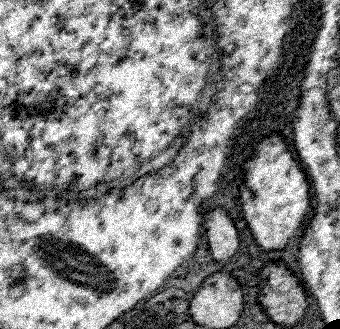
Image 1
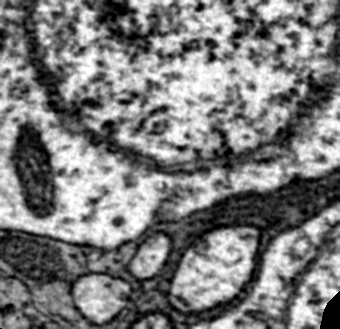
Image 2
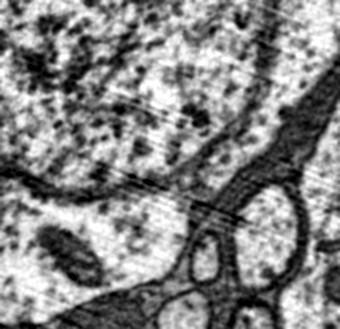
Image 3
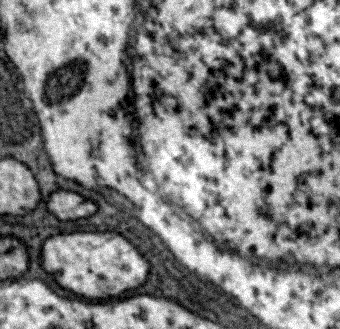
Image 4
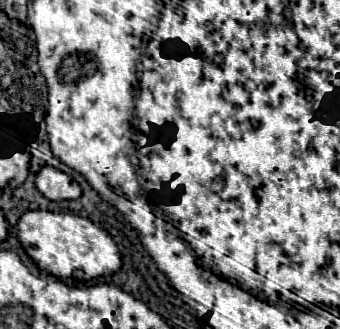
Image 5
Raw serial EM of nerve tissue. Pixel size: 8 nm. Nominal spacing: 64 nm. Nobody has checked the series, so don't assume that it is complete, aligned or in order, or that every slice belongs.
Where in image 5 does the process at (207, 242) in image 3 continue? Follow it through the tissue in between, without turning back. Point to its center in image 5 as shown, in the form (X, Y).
(55, 184)

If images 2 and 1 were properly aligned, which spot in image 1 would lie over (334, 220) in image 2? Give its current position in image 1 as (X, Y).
(322, 82)

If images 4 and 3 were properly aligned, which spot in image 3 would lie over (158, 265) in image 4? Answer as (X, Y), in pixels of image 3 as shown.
(270, 180)

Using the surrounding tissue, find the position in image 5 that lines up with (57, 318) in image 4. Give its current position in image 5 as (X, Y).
(29, 292)

